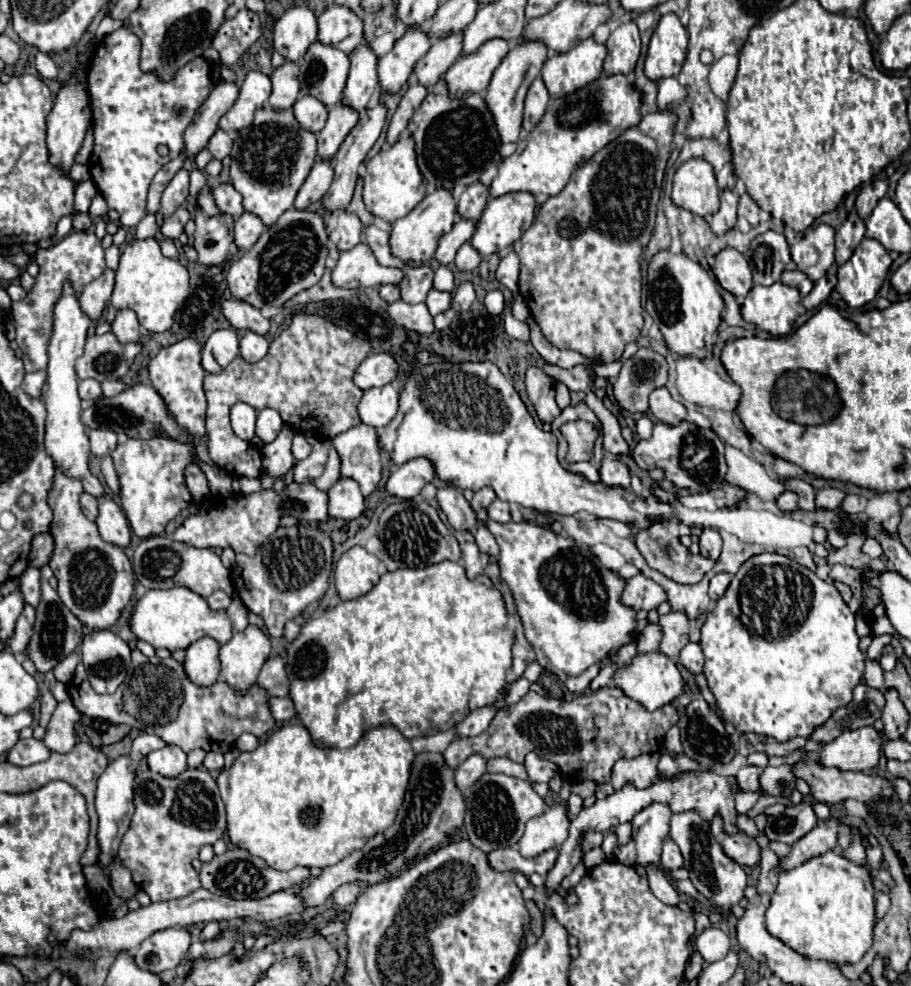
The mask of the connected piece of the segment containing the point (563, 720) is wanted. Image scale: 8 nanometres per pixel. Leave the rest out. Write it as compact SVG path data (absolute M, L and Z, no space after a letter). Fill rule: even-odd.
M603 687L595 693L575 697L573 701L563 701L563 699L547 699L535 691L529 691L517 705L509 705L501 709L487 731L483 731L479 737L463 737L455 739L445 751L443 759L449 769L457 769L469 755L483 755L487 761L493 757L507 757L515 763L523 763L525 755L529 751L539 753L541 757L547 757L549 761L555 761L555 765L561 769L561 773L569 781L583 781L583 779L593 779L595 783L609 783L611 779L611 767L617 759L621 757L637 757L641 753L655 753L663 745L665 733L677 723L679 713L673 705L665 705L653 713L649 713L641 703L633 701L627 697L619 687ZM497 733L501 733L503 743L497 747Z

